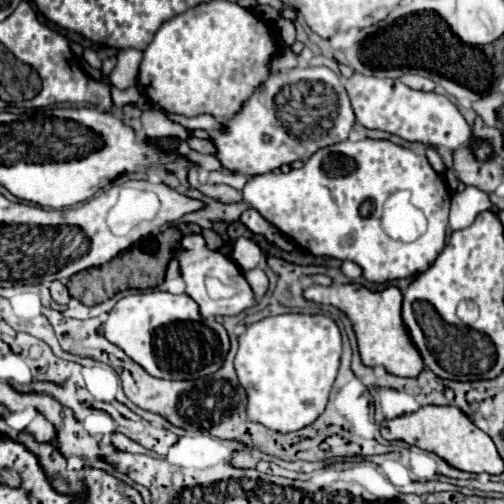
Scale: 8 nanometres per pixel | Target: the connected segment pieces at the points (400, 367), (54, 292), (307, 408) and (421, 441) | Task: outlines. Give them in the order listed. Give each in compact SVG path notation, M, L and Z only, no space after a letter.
M311 284L303 292L305 300L317 302L317 304L331 304L345 312L345 316L351 320L357 344L361 348L361 362L365 366L383 366L389 374L395 376L417 376L423 368L421 354L413 346L403 320L401 320L401 292L395 286L385 288L383 292L371 292L359 284L331 284L331 286L317 286Z
M57 280L51 284L51 296L53 296L53 300L55 300L57 304L67 304L67 302L71 300L67 288L65 288L61 282L57 282Z
M281 314L247 326L239 336L235 372L247 394L247 420L289 434L313 424L325 410L341 356L341 332L323 314Z
M423 406L413 414L397 416L393 420L383 420L381 436L385 440L403 440L409 446L429 450L457 470L465 470L473 474L503 472L503 460L497 454L491 438L485 432L481 432L459 408L453 408L453 406Z

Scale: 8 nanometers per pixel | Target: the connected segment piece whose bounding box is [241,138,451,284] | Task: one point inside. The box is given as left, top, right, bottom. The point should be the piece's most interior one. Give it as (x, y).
(332, 206)

